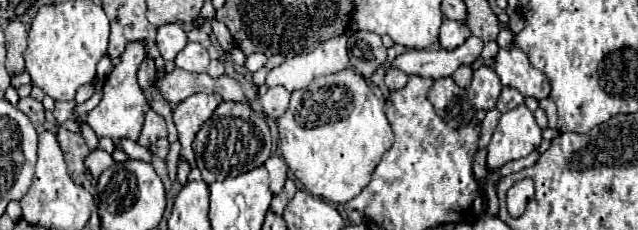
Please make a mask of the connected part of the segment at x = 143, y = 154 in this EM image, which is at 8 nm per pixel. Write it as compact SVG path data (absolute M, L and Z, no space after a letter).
M122 139L120 141L120 148L127 154L130 159L141 160L147 163L151 163L152 153L151 151L138 143L128 139Z

